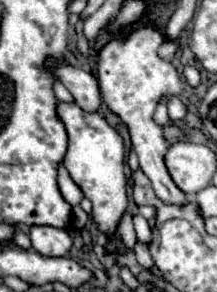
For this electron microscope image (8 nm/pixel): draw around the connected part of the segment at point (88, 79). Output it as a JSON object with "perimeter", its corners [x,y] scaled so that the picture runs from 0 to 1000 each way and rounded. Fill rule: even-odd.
{"perimeter":[[[212,209],[212,229],[240,229],[249,250],[267,257],[276,284],[341,325],[359,366],[396,387],[433,387],[461,373],[470,332],[461,332],[461,305],[452,305],[452,277],[433,271],[424,250],[396,250],[369,229],[323,229],[323,223],[286,223],[258,229],[240,223],[240,209]]]}

